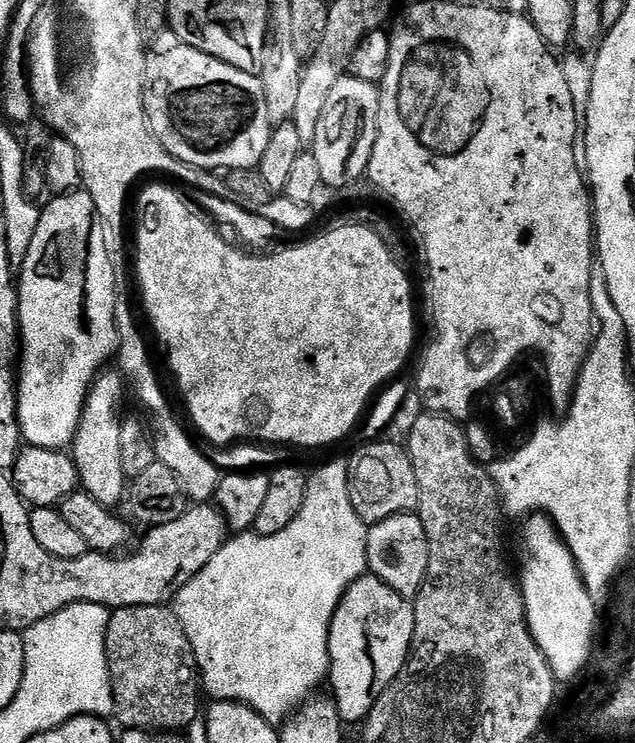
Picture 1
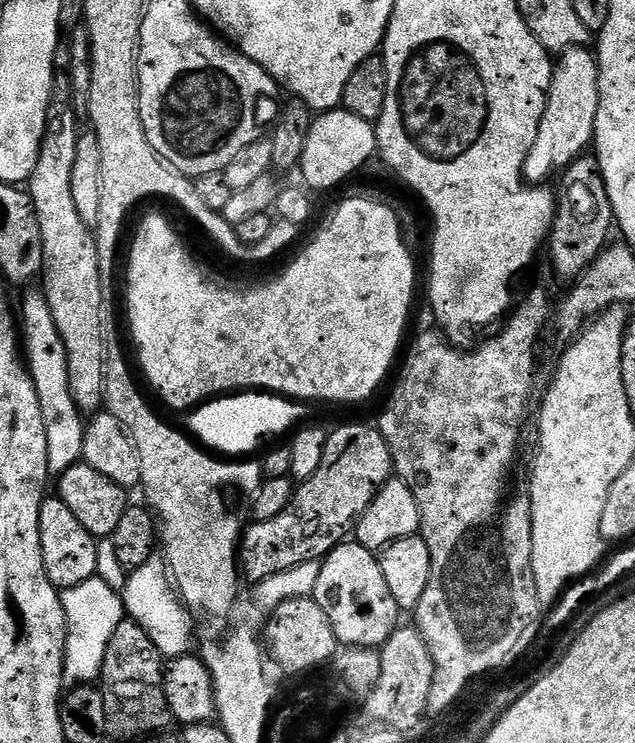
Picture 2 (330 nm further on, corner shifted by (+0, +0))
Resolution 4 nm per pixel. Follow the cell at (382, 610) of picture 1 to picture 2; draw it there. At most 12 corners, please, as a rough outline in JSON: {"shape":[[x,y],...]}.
{"shape":[[377,553],[324,557],[314,598],[337,641],[379,649],[401,623]]}

